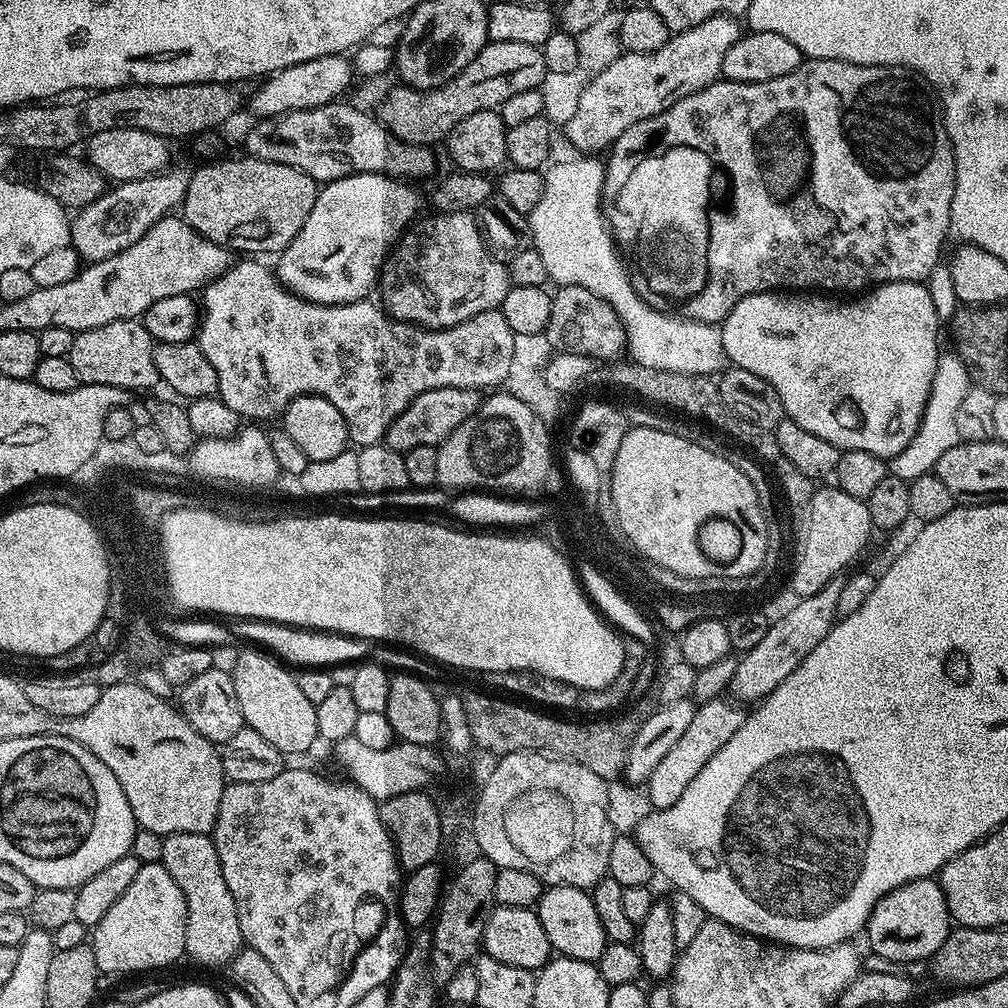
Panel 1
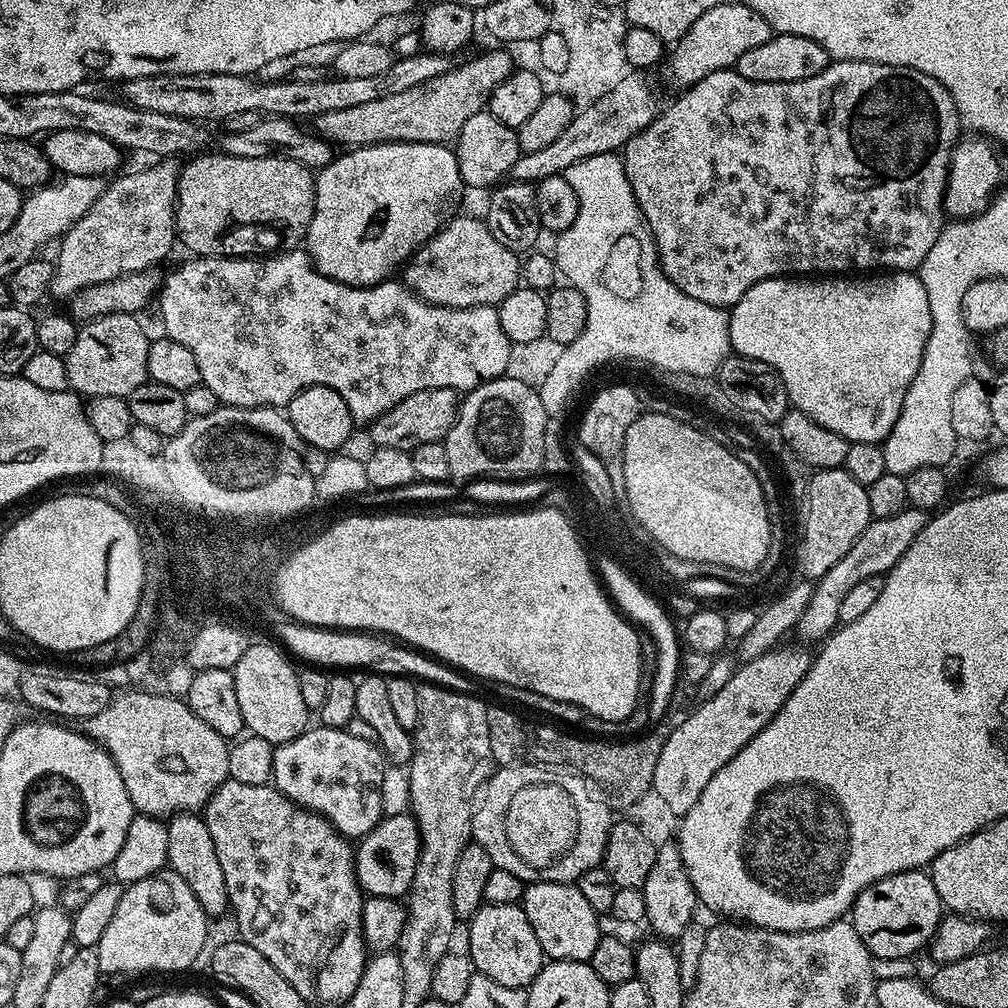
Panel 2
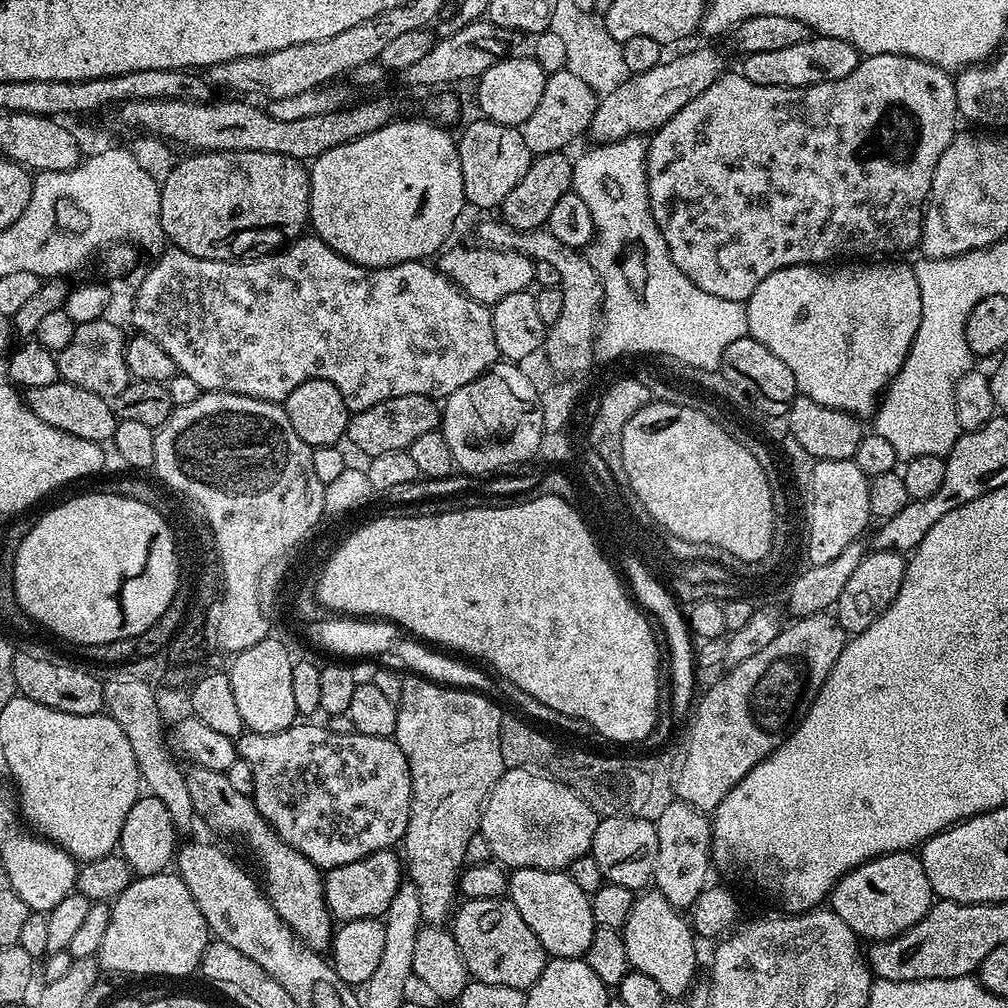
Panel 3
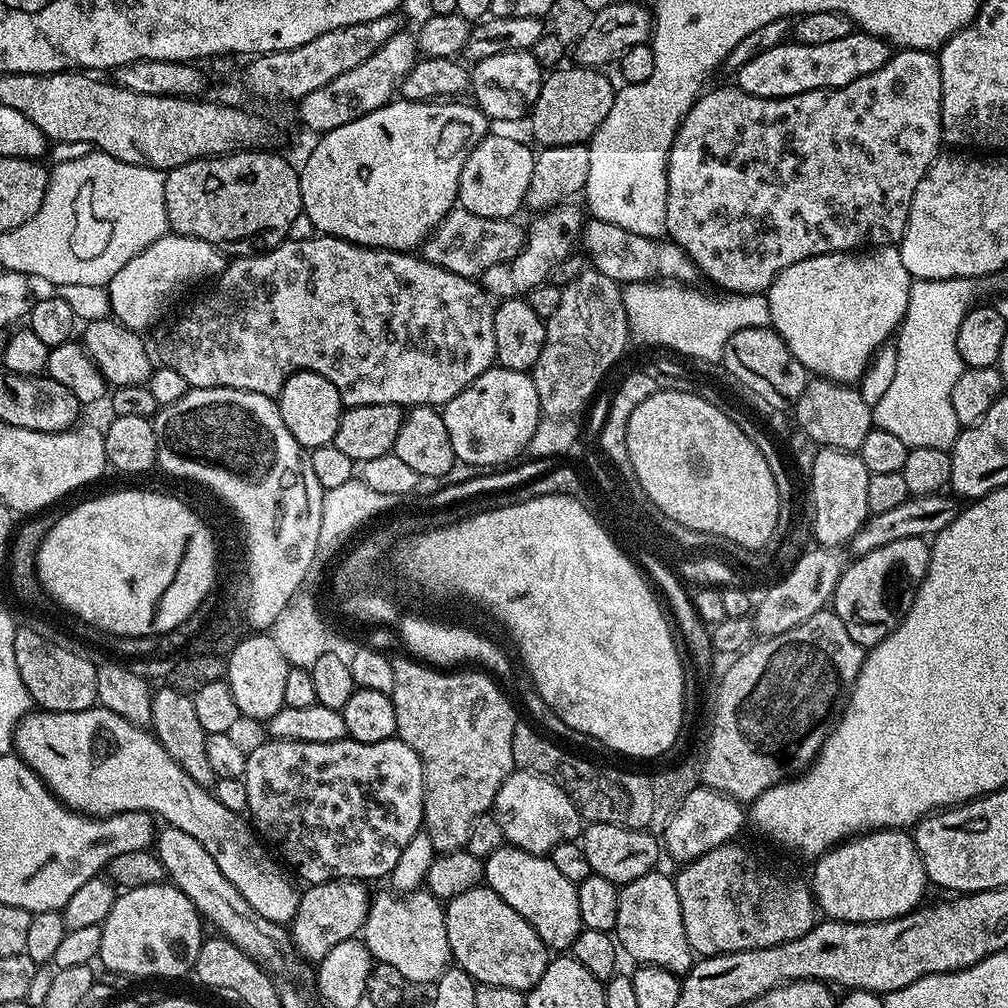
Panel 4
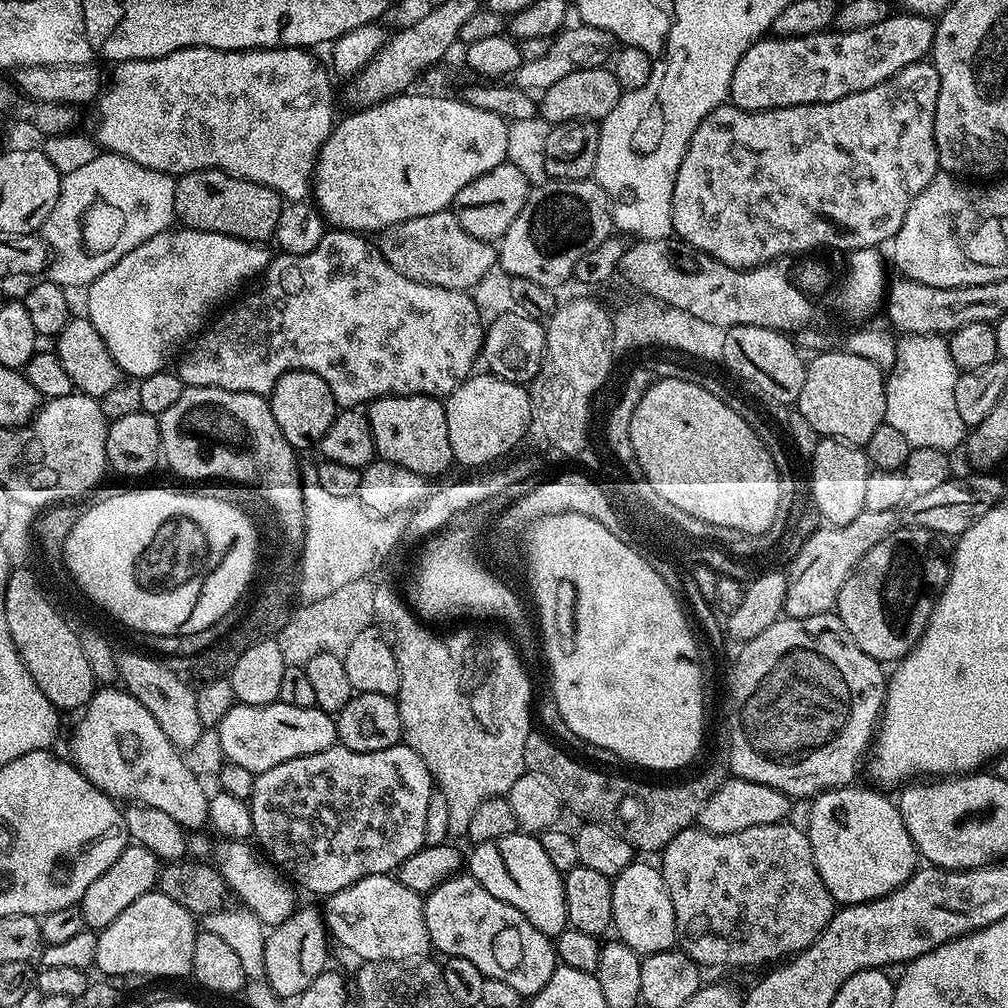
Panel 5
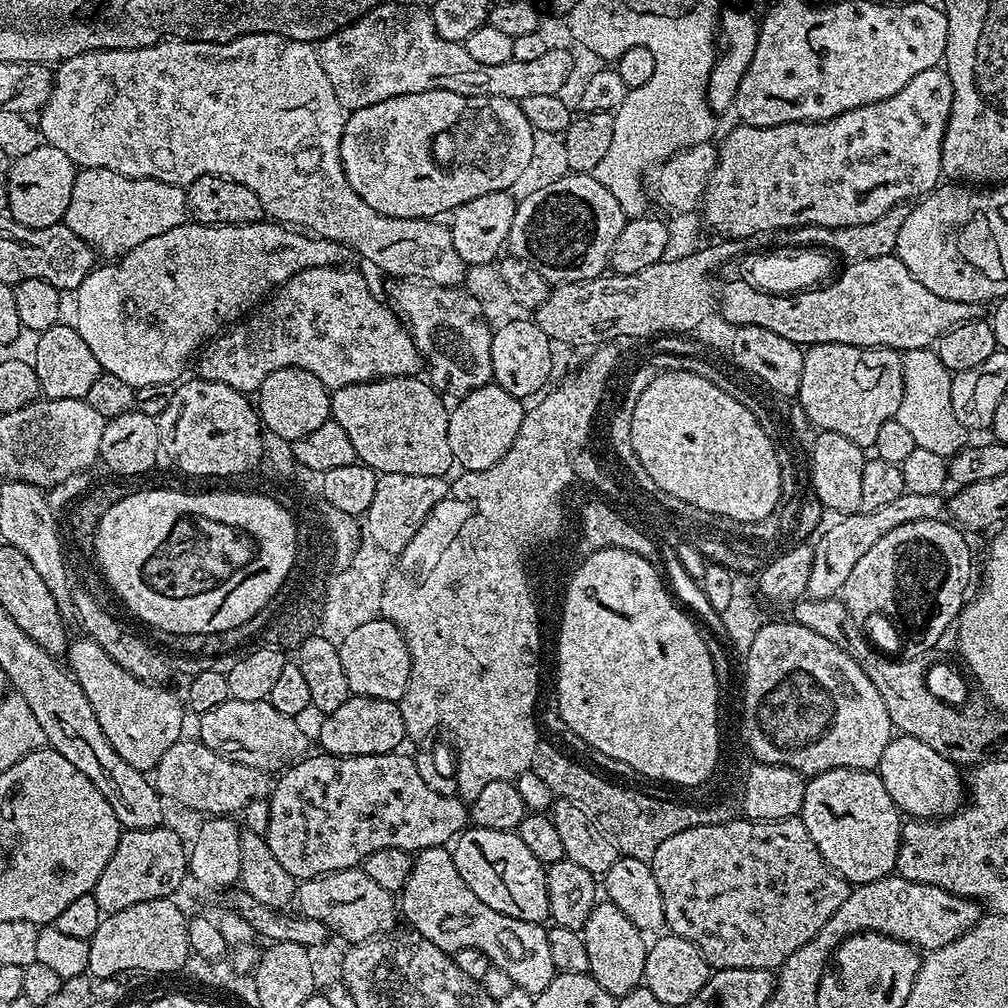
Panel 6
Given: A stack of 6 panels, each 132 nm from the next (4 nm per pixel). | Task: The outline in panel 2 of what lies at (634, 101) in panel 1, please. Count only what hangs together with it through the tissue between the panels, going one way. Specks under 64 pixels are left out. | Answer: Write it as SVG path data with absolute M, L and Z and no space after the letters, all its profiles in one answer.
M726 2L722 6L714 6L714 10L706 10L706 14L702 14L702 18L698 18L698 22L694 22L694 26L686 30L682 39L675 41L673 48L676 49L673 52L671 49L666 60L668 76L677 84L677 89L687 90L693 84L702 82L706 74L732 68L738 62L738 58L746 54L746 50L762 46L773 35L766 18L762 18L762 14L758 14L758 10L751 8L747 2Z

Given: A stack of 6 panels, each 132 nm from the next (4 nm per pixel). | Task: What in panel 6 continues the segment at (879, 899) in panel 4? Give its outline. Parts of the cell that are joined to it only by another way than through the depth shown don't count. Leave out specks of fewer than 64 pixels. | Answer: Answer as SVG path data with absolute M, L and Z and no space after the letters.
M835 768L834 770L826 770L822 774L811 777L806 783L806 798L802 802L802 810L799 818L804 824L810 836L814 840L814 844L821 851L822 858L842 879L847 880L849 885L855 886L865 884L866 882L878 882L878 878L886 878L896 872L896 859L898 858L898 850L900 849L900 826L902 823L902 813L896 804L890 798L890 794L886 794L886 786L882 786L882 778L879 771L869 770L866 768Z

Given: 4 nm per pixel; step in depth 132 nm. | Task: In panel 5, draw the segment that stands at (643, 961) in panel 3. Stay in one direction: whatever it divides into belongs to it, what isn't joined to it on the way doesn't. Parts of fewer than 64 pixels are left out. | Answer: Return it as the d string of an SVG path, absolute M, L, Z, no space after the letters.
M633 862L630 866L626 866L626 870L619 872L612 880L612 893L614 894L612 928L620 935L617 936L619 943L630 946L630 950L634 950L641 958L659 952L670 952L677 947L674 902L670 902L670 890L666 890L666 882L655 863Z

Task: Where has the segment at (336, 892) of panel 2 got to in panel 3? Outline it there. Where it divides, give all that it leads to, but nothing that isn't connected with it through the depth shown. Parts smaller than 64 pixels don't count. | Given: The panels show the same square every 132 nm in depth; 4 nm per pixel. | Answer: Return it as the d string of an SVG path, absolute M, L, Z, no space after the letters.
M195 766L189 767L189 769L184 772L186 790L190 790L190 798L194 802L197 817L201 821L205 820L220 836L237 836L256 855L256 860L260 863L260 872L264 875L264 882L262 878L263 891L276 913L282 918L282 922L286 922L286 926L295 932L296 937L306 947L317 950L327 949L331 945L334 935L334 917L328 906L328 898L324 895L324 876L321 869L316 868L314 862L310 862L310 858L303 856L299 850L280 840L279 834L262 818L262 814L256 808L255 800L251 796L234 790L234 786L230 786L230 778L227 774Z

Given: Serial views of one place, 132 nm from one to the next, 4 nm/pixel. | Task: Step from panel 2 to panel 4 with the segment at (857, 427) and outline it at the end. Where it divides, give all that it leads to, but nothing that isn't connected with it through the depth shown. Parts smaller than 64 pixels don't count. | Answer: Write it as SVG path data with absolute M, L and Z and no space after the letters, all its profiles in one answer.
M880 246L875 250L831 252L786 266L768 287L768 309L771 327L786 342L790 354L802 362L813 377L832 380L836 384L857 383L856 379L868 368L876 348L893 339L906 314L910 286L914 277L902 266L899 247Z

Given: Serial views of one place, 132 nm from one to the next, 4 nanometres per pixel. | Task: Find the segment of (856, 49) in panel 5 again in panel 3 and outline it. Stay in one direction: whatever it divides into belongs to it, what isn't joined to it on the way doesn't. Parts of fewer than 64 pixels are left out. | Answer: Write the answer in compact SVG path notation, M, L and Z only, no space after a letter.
M813 35L798 42L798 46L786 46L782 50L762 50L750 52L743 57L742 74L758 86L786 86L787 88L805 88L822 82L834 82L846 78L854 66L861 62L861 53L850 42L833 36Z

